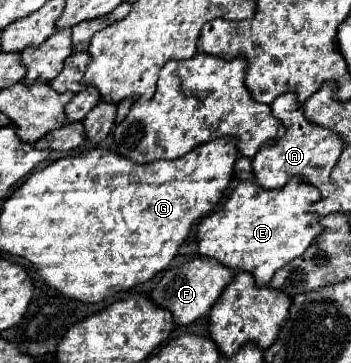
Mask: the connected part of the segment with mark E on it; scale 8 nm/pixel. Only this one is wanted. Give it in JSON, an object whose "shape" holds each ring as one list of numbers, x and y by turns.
{"shape":[[292,179,278,191,266,191,254,185,254,181,240,181,226,203,198,223,198,255,216,259,234,271,248,271,254,275,256,287,264,287,280,267,300,257,300,253,320,235,318,217,306,213,306,207,318,199,320,191,298,179]]}

